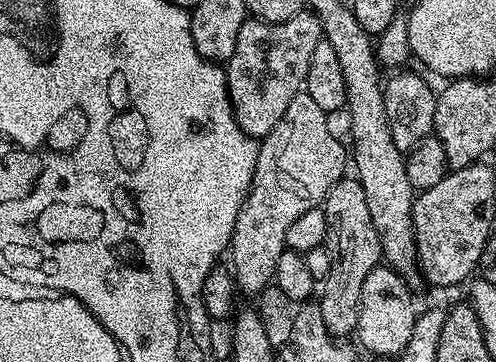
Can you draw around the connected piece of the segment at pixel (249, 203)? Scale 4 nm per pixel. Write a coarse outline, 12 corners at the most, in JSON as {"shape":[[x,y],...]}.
{"shape":[[304,92],[260,139],[227,258],[242,295],[273,282],[287,228],[346,177]]}

